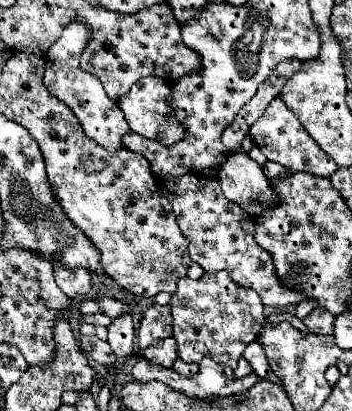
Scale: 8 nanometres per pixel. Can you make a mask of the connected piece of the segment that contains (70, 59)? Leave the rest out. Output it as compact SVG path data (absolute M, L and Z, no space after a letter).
M74 19L68 27L64 27L60 39L46 53L44 85L56 99L64 101L72 109L90 139L100 143L106 151L120 151L124 149L124 143L120 143L120 139L132 129L128 127L128 121L124 119L118 103L106 95L102 83L98 79L82 79L82 69L78 67L78 63L84 47L88 47L88 39L92 39L92 27L88 27L84 19Z

